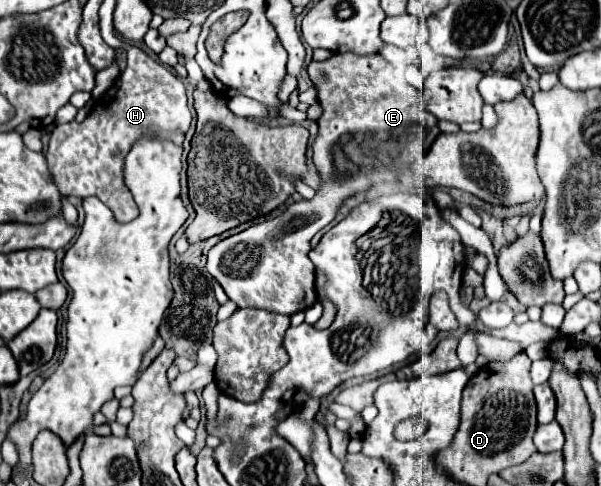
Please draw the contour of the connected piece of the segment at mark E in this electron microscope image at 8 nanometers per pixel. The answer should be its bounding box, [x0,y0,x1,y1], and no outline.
[207,52,439,314]

